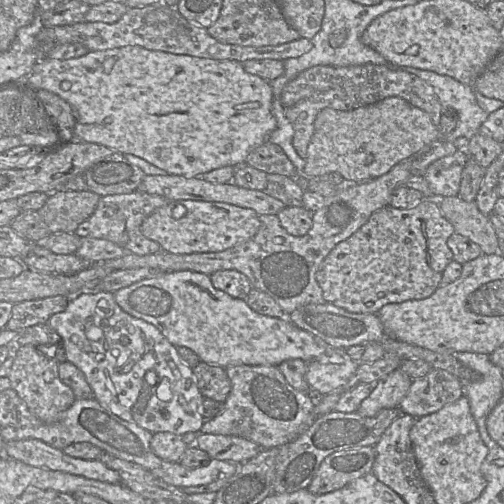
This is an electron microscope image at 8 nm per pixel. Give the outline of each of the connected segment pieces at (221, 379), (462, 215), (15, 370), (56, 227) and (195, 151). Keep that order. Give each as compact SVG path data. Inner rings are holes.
M200 361L192 371L204 398L225 402L231 391L231 382L223 367Z
M456 196L437 198L442 215L448 220L455 233L476 243L482 254L496 254L499 244L494 228L488 218L477 208L475 202L466 202Z
M33 345L18 349L8 378L11 388L24 400L30 412L46 424L56 422L76 400L71 388L59 377L59 362L45 356Z
M89 190L57 191L38 212L51 234L74 233L93 214L100 198Z
M130 45L101 51L89 51L82 57L66 60L42 58L36 63L28 77L21 80L17 85L33 94L35 98L38 97L38 90L46 90L64 99L71 106L76 119L74 128L75 141L96 143L116 152L138 156L164 170L167 174L180 175L185 178L200 177L204 173L221 167L238 167L245 164L248 154L265 143L276 127L276 120L271 111L272 88L270 83L258 76L247 73L242 63L234 60L214 60L178 55Z

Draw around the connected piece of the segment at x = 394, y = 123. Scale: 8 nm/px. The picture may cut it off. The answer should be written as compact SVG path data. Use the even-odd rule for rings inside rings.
M388 97L351 111L326 108L315 118L301 175L315 178L338 173L347 184L370 181L439 138L439 130L430 116L399 97Z

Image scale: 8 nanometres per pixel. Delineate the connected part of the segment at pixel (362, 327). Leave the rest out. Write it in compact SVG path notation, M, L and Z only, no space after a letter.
M330 303L304 305L286 318L298 328L323 340L329 347L347 349L353 345L380 343L388 336L377 314L350 313Z

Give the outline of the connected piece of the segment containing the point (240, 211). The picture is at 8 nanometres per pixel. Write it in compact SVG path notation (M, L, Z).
M168 201L143 220L140 231L146 238L157 242L164 252L172 254L221 252L254 237L260 227L258 216L252 209L228 203Z

